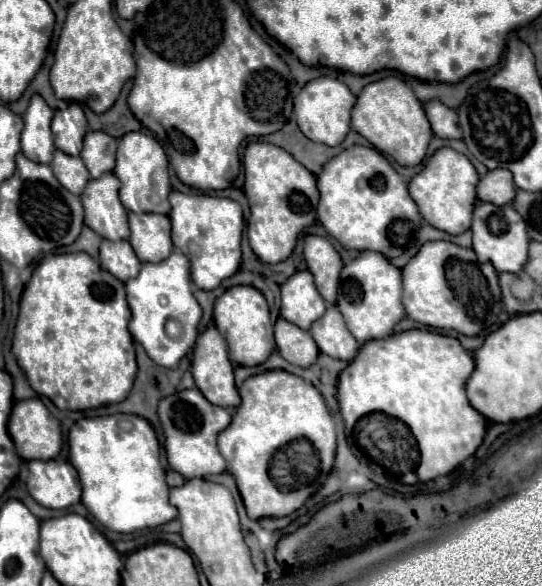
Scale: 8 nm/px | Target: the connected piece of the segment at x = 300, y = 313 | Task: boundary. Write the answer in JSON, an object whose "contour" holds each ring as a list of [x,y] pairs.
{"contour":[[[309,270],[295,272],[281,284],[281,316],[299,328],[309,330],[313,320],[323,316],[325,308],[325,300],[321,300]]]}

